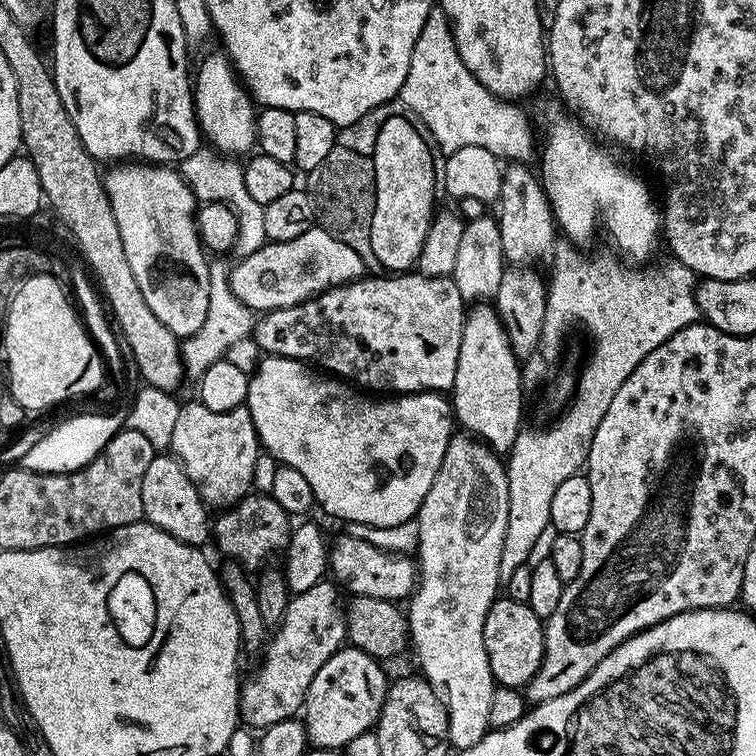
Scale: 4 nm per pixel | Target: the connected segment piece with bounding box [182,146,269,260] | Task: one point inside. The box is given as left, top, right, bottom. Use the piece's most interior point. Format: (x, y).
(215, 178)

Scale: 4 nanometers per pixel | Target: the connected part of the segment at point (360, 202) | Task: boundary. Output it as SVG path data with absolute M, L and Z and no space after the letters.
M337 146L326 154L322 166L307 173L306 185L314 206L319 227L334 234L338 242L346 242L358 258L362 258L365 269L376 274L381 271L378 258L374 258L374 246L370 246L370 230L374 222L374 206L376 205L376 175L371 156L363 156Z

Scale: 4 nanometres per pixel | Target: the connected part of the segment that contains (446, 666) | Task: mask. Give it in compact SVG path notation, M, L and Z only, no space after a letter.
M471 434L453 435L452 441L446 446L446 458L442 458L442 466L434 478L434 486L426 493L419 512L416 513L416 525L418 526L418 583L416 591L412 593L406 604L408 618L408 632L411 643L416 644L416 660L420 663L419 671L428 685L440 695L440 701L448 711L448 743L453 749L459 750L474 746L490 731L490 702L494 698L494 690L498 687L496 679L492 677L490 670L490 658L486 654L486 642L484 641L484 627L486 626L486 614L490 606L498 599L498 590L501 591L500 575L498 574L498 562L502 562L502 542L506 538L506 518L510 514L510 490L508 489L508 470L505 461L482 440L476 439Z

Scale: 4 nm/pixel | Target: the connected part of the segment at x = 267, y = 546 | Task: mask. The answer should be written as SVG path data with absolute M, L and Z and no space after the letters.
M271 494L243 496L237 504L223 509L220 517L215 517L211 539L216 540L220 552L229 561L235 562L245 570L260 570L273 558L272 555L283 553L292 537L294 527L286 510L278 504Z

